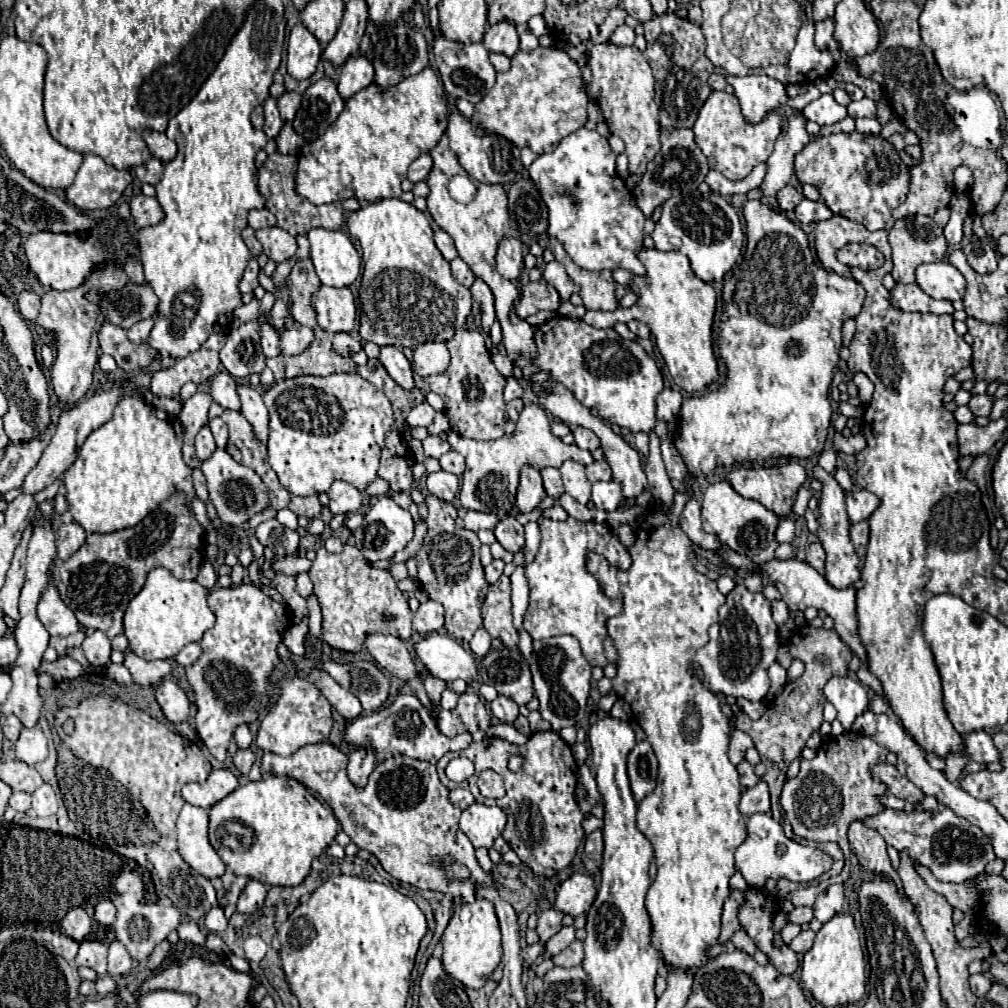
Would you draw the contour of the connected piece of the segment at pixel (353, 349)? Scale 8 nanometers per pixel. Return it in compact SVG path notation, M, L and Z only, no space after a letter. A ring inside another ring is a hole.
M339 332L339 334L335 334L331 342L333 342L335 352L339 352L339 354L345 356L345 358L351 358L353 354L357 354L357 352L361 350L361 342L355 340L355 338L353 338L351 334L347 334L347 332Z

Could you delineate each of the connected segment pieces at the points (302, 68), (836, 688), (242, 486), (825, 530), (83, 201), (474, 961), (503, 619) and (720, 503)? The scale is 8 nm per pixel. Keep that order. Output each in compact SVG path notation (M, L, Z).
M295 26L287 42L287 72L295 80L311 78L321 60L321 46L317 38L305 28Z
M835 676L831 678L825 688L825 698L835 706L837 717L833 722L841 724L843 731L851 730L851 724L857 716L869 710L869 696L861 682L849 676Z
M217 448L207 460L203 460L201 472L207 480L209 500L215 506L223 524L237 528L243 522L247 522L249 518L253 518L257 512L263 512L263 508L269 506L269 496L267 496L267 490L265 490L261 478L251 468L237 464L225 450Z
M821 467L814 469L814 478L823 484L823 494L819 500L819 532L817 538L821 540L825 552L827 552L827 562L825 562L825 580L835 586L835 588L849 588L855 580L859 580L859 558L853 550L851 538L849 538L849 518L845 512L845 494L841 486L837 484L833 475L827 474Z
M85 154L75 182L65 190L65 198L81 210L109 208L121 198L131 180L127 170L117 170L105 164L97 154Z
M475 900L473 904L457 906L441 942L445 948L441 958L445 970L453 978L463 982L467 988L481 988L493 974L493 970L499 966L503 956L501 932L493 904L487 900Z
M505 574L495 584L491 584L483 602L483 626L491 638L499 638L505 648L517 648L519 636L513 628L511 580Z
M727 480L723 482L715 482L711 484L705 494L703 494L703 508L701 508L701 518L703 518L703 528L705 532L717 534L719 540L729 546L733 552L739 552L747 558L753 558L755 554L759 554L763 548L769 546L769 542L773 542L775 536L775 528L779 524L777 514L767 510L763 504L759 504L757 500L749 500L743 498L741 494L737 494L731 484Z

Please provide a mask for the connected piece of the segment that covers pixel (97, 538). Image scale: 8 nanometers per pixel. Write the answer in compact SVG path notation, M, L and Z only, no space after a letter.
M175 492L157 510L163 510L163 524L155 516L147 516L127 530L89 534L85 544L67 562L55 568L53 584L83 628L101 630L109 638L121 634L123 614L129 600L143 588L147 572L157 566L165 566L179 580L195 580L199 566L205 560L205 530L185 506L183 492Z

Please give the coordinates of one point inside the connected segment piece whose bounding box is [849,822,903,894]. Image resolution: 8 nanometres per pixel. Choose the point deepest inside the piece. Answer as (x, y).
(871, 851)

